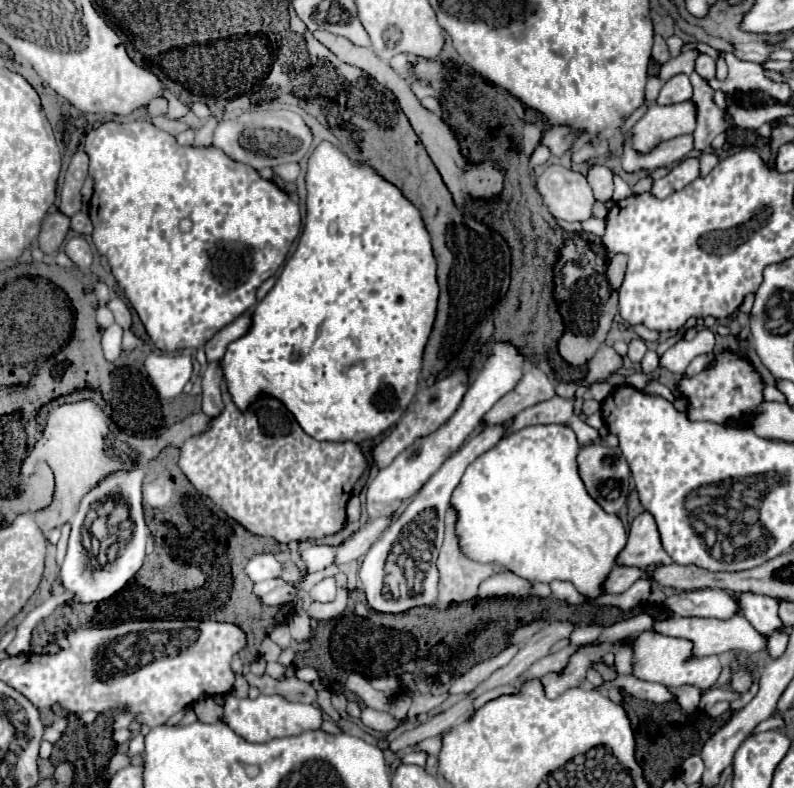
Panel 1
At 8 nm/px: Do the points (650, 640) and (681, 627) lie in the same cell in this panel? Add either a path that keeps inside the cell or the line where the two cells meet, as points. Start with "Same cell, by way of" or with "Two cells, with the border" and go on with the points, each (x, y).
Two cells, with the border (652, 629), (669, 636), (692, 640), (693, 652), (698, 657), (721, 656)

